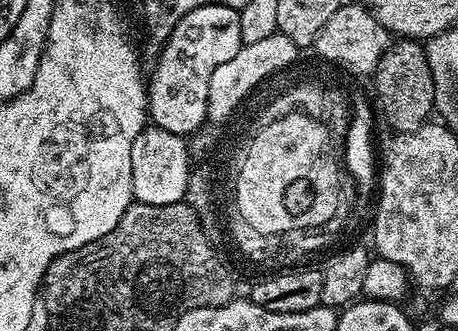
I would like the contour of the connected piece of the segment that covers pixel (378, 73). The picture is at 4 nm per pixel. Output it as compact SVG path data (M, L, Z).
M401 38L390 43L371 79L373 88L377 91L376 107L380 115L381 112L385 115L385 120L394 128L394 133L419 130L419 126L426 124L432 117L429 115L433 112L433 104L438 103L437 83L433 80L433 71L429 65L429 53L418 41Z

